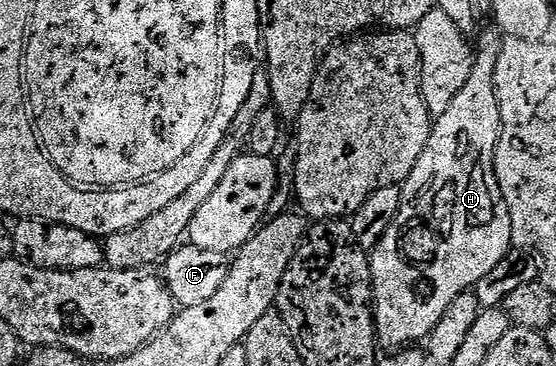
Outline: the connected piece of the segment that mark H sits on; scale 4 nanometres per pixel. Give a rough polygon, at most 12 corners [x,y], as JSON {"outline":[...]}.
{"outline":[[505,37],[474,42],[370,250],[382,344],[427,339],[513,248]]}

